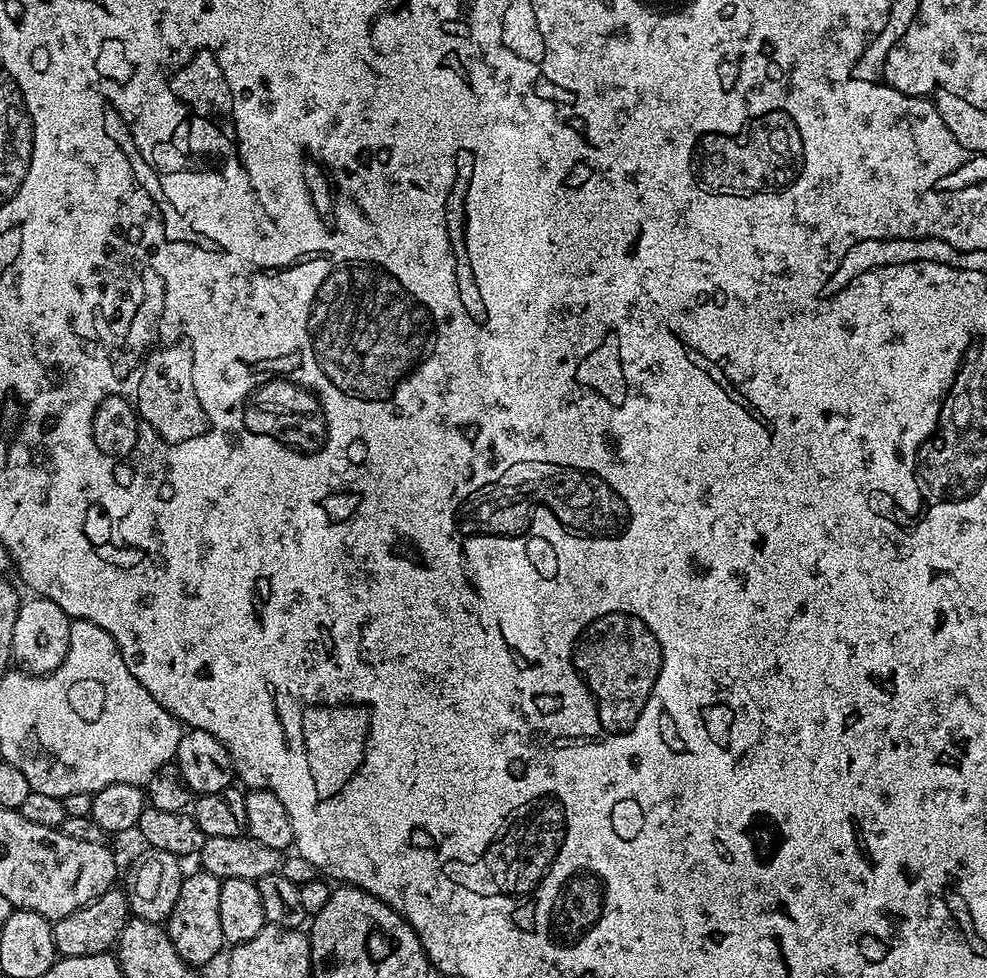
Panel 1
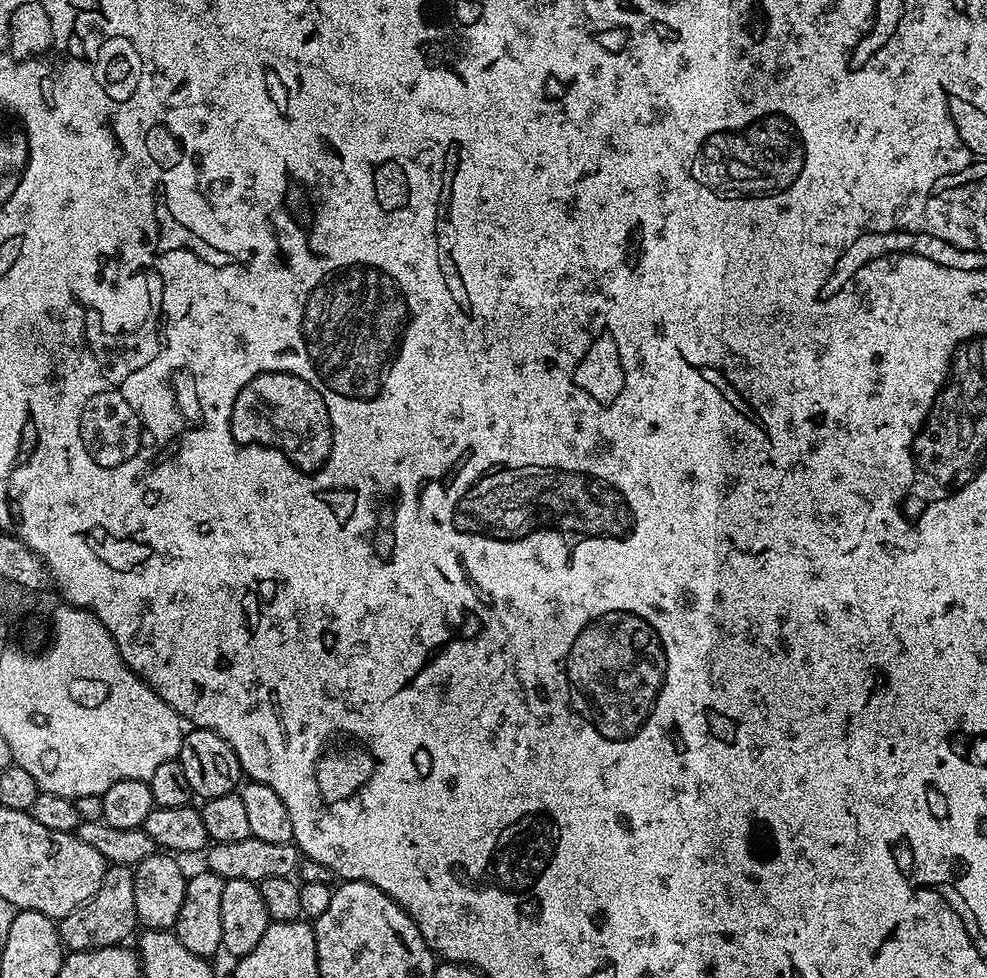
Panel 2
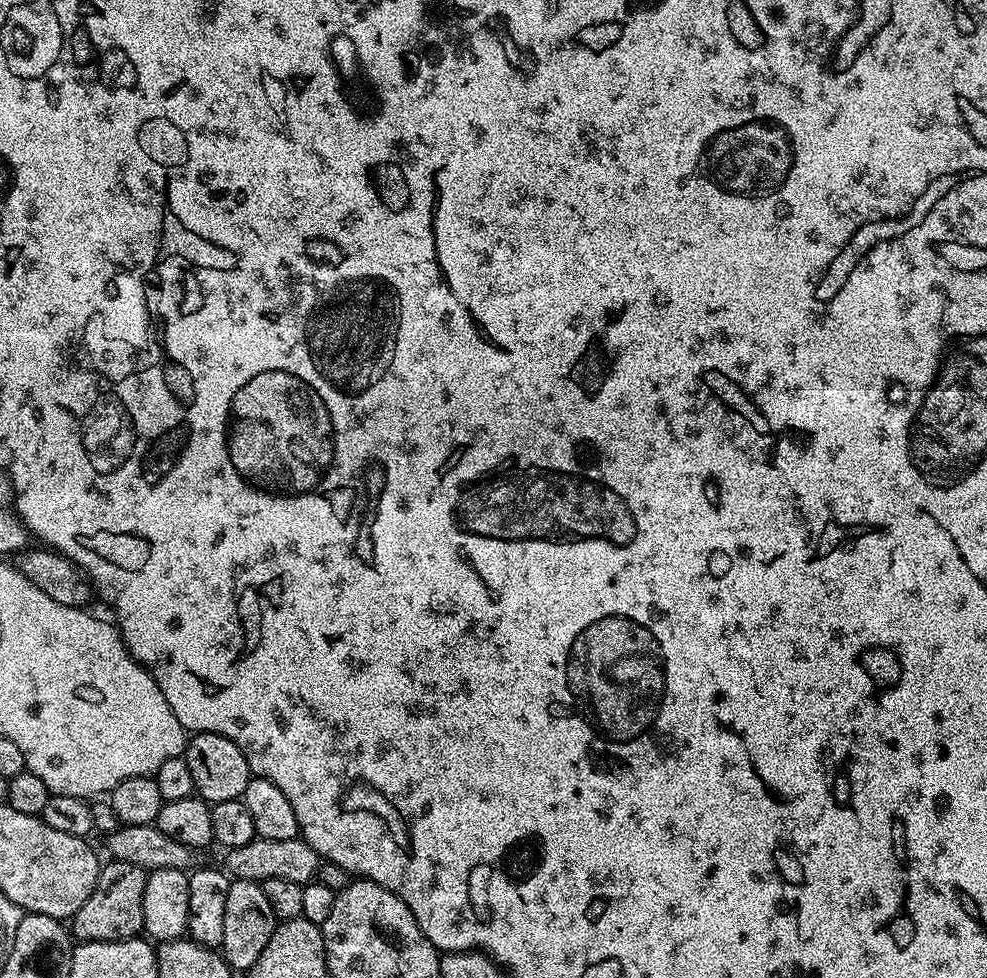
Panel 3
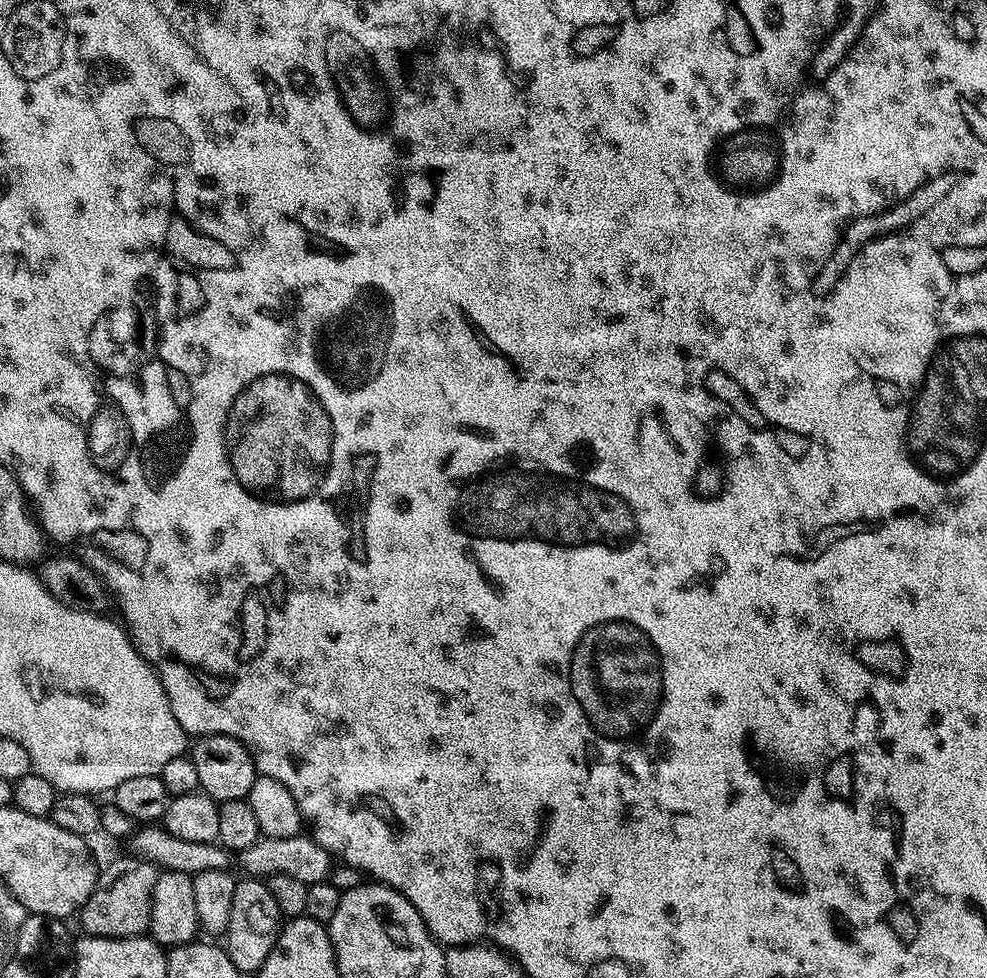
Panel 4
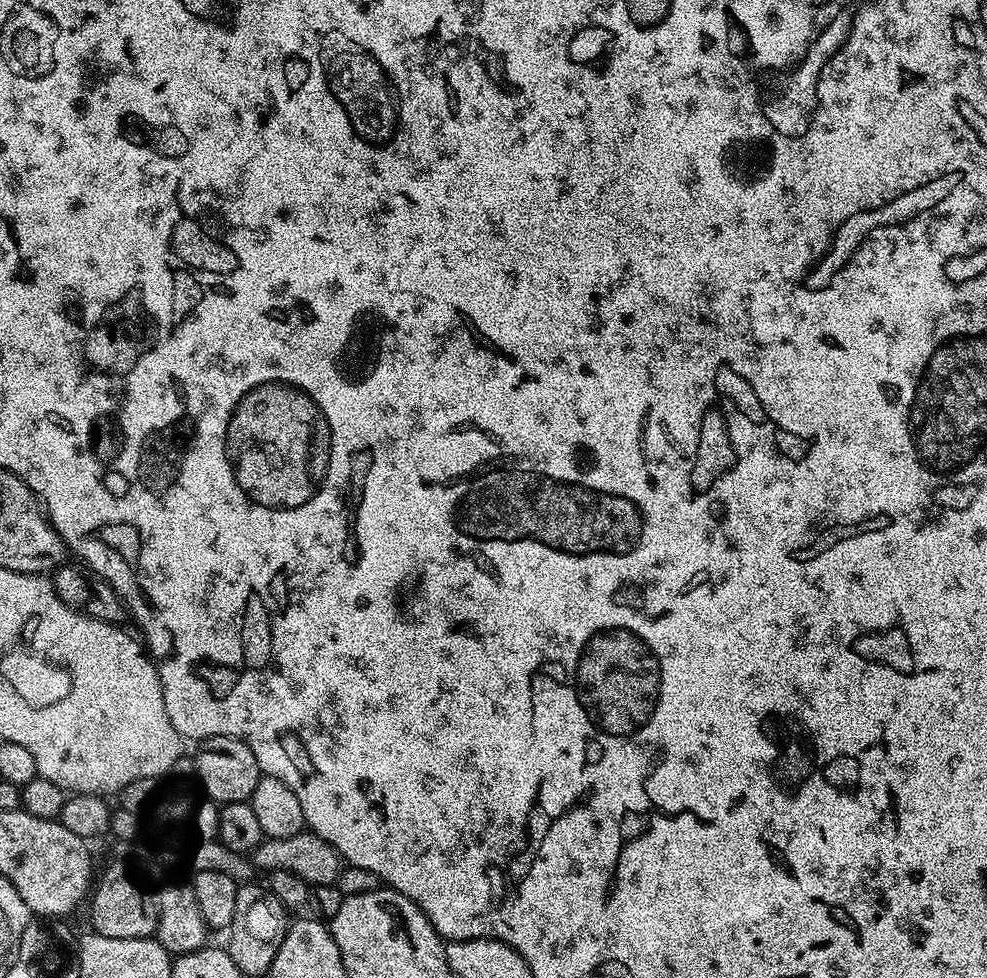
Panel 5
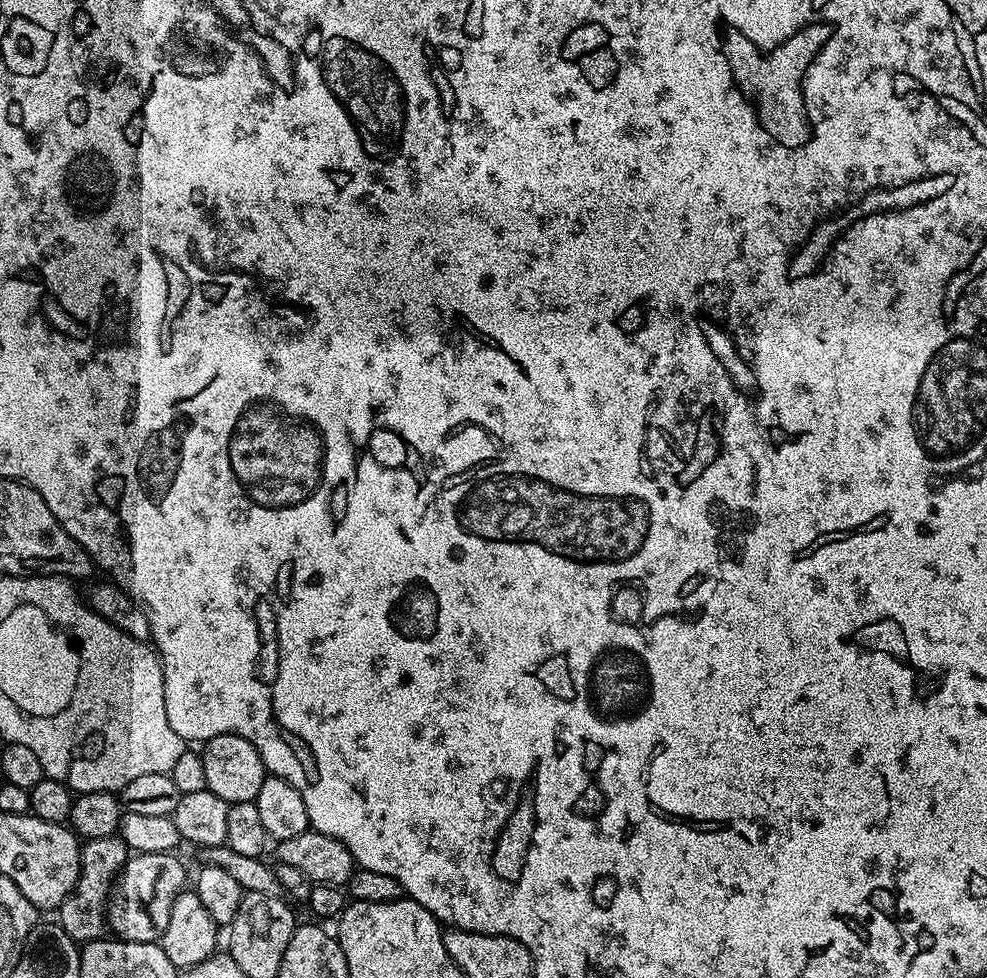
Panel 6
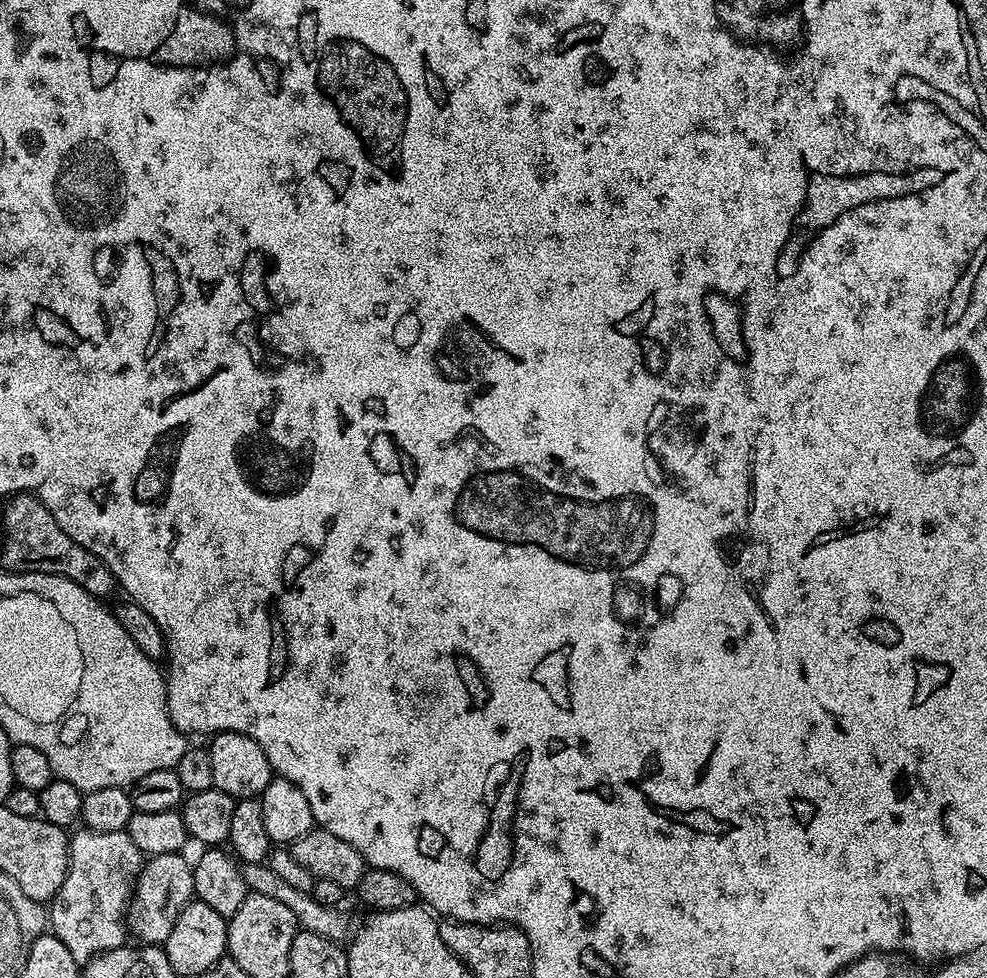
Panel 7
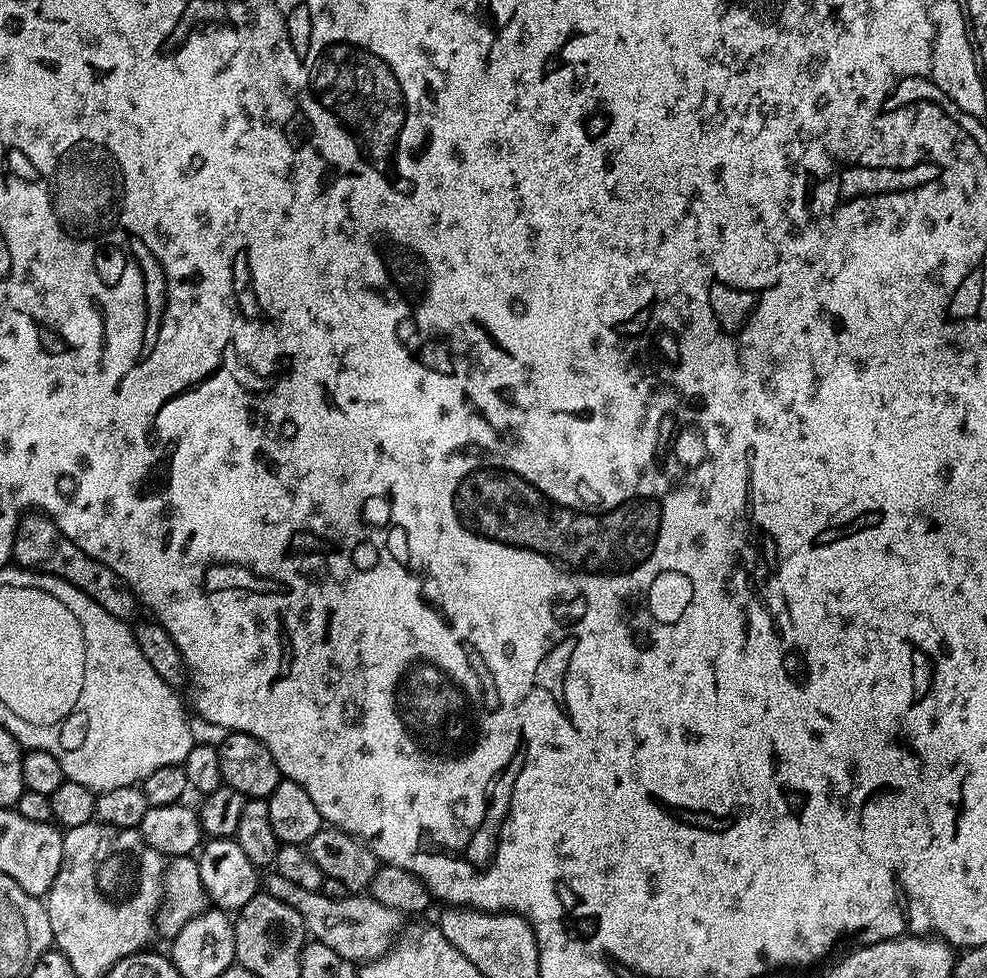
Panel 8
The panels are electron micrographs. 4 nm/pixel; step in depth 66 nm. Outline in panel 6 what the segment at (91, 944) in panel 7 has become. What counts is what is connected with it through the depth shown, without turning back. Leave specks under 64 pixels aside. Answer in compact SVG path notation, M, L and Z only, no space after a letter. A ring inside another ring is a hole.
M119 835L110 838L98 838L87 841L80 849L80 873L74 890L61 902L58 909L58 923L70 938L77 942L99 940L106 932L108 898L112 895L112 886L130 855Z

